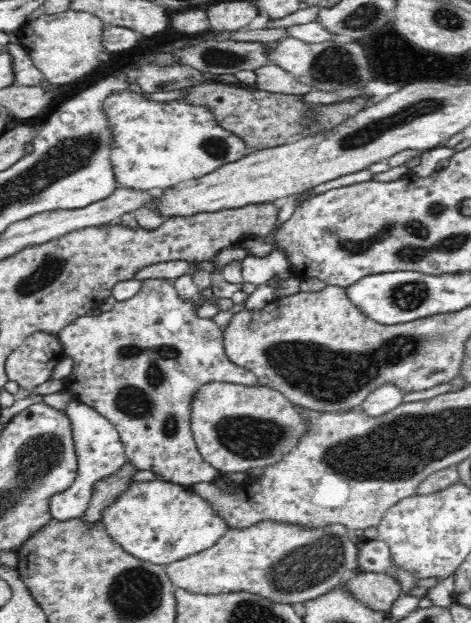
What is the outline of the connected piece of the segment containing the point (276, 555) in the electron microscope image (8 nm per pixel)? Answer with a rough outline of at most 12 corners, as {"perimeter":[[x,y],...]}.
{"perimeter":[[261,521],[164,567],[195,594],[317,599],[352,577],[347,527]]}

